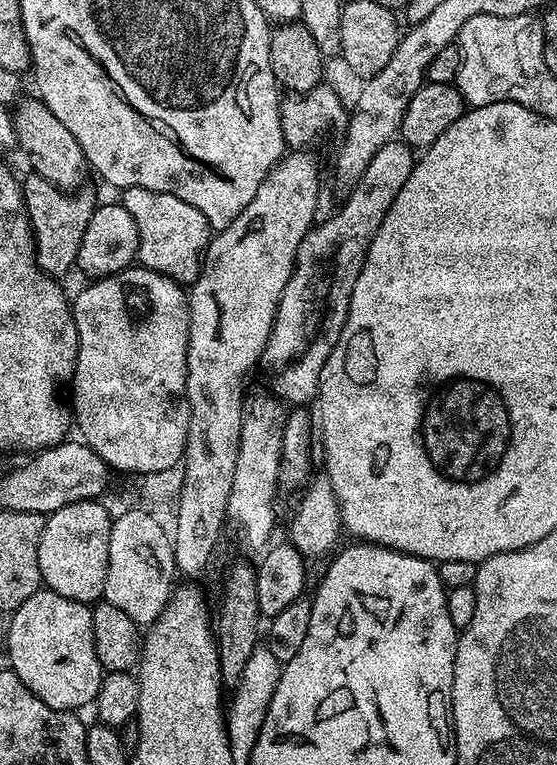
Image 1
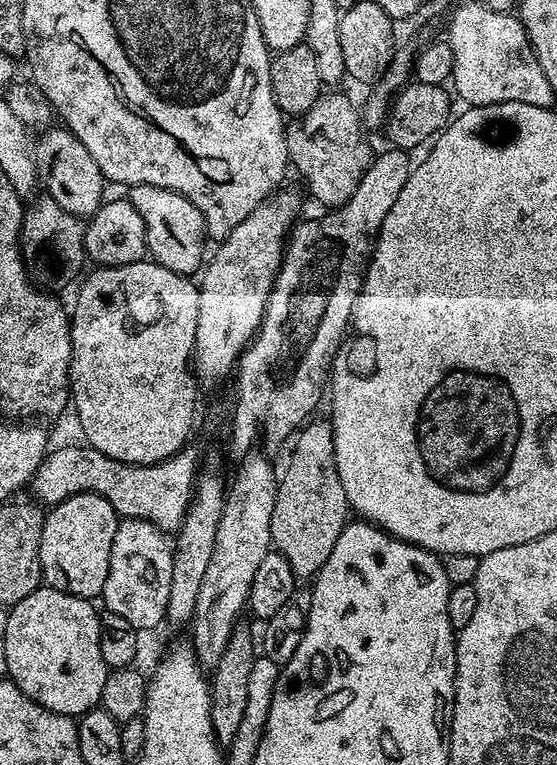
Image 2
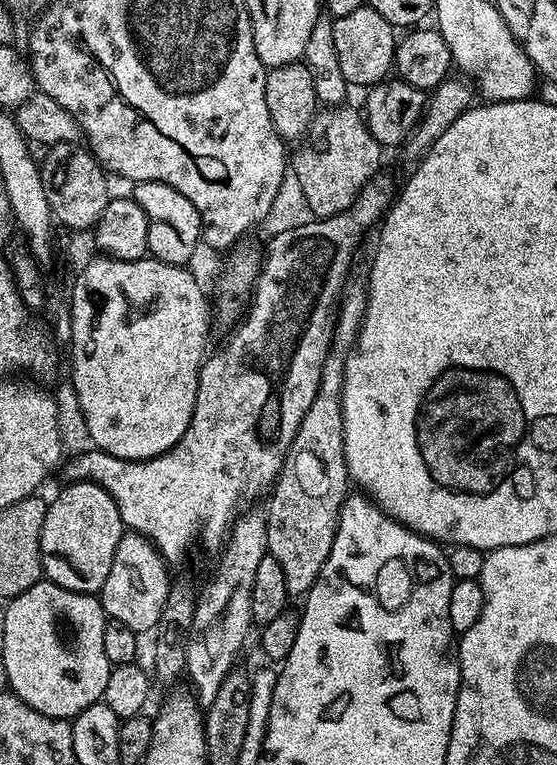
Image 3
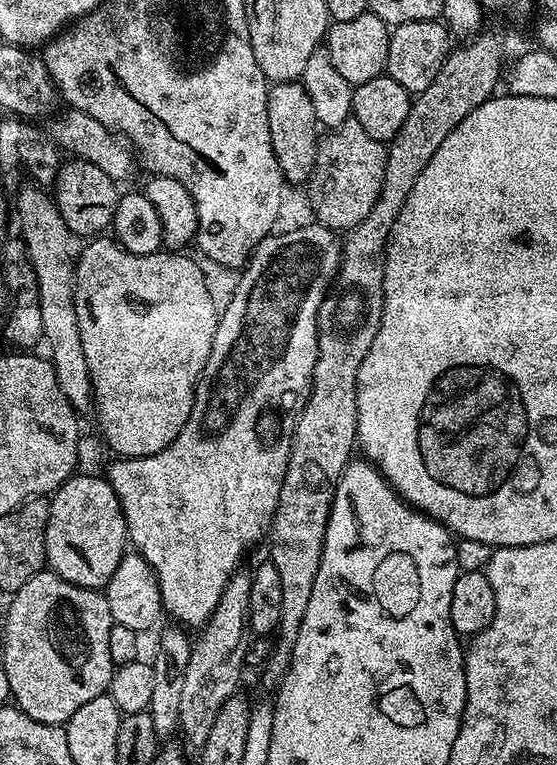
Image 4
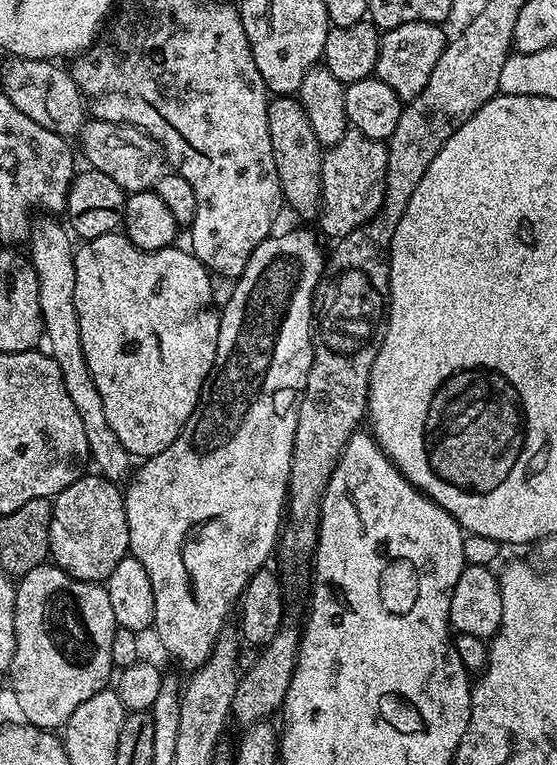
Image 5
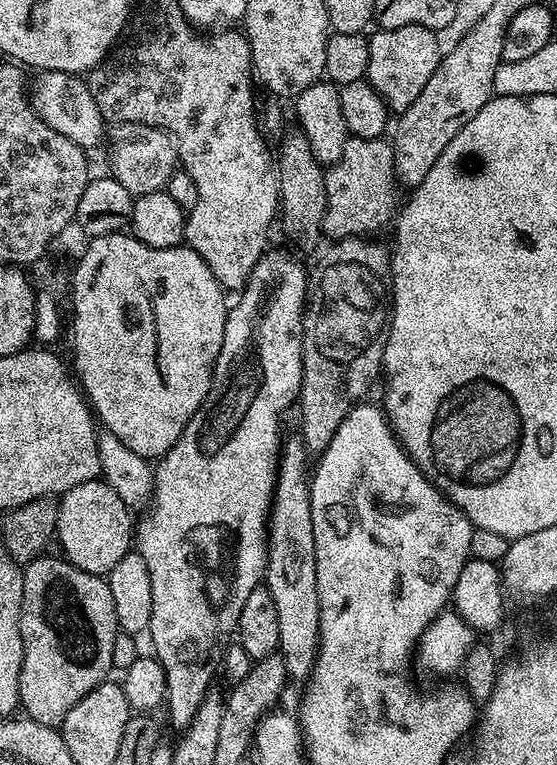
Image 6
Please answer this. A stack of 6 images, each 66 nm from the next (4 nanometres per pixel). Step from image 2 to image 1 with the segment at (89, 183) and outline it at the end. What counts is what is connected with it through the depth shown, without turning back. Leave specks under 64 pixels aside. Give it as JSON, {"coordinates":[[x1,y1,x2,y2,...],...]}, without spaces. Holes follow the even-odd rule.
{"coordinates":[[39,98,21,99,15,105,12,122,16,131,16,143,19,151,28,155,32,163,31,171,37,176,46,178,54,187,62,189,63,192,71,193,79,189,86,173,86,161,82,154,82,146,78,146,74,134,50,114,50,110]]}

